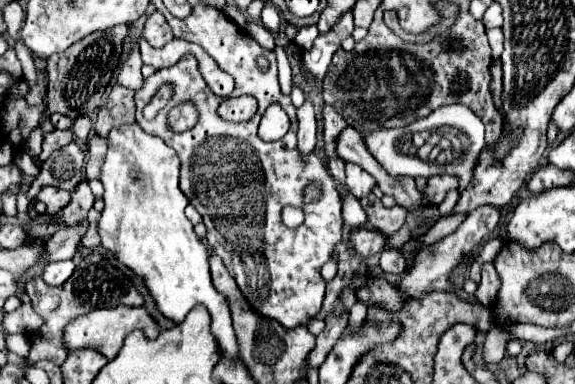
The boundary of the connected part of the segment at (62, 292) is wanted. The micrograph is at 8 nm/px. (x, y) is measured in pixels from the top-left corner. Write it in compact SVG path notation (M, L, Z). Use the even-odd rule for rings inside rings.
M91 251L87 257L83 257L77 269L73 271L73 275L61 287L51 287L43 279L33 279L29 281L29 287L25 291L31 297L33 309L45 319L45 325L39 329L39 335L29 335L31 353L27 359L33 363L41 359L51 359L55 365L61 365L65 361L67 349L65 349L63 333L67 323L73 321L75 317L91 313L93 309L99 309L99 307L115 307L115 305L143 307L145 303L141 291L131 283L131 279L125 277L125 273L117 269L99 251Z

